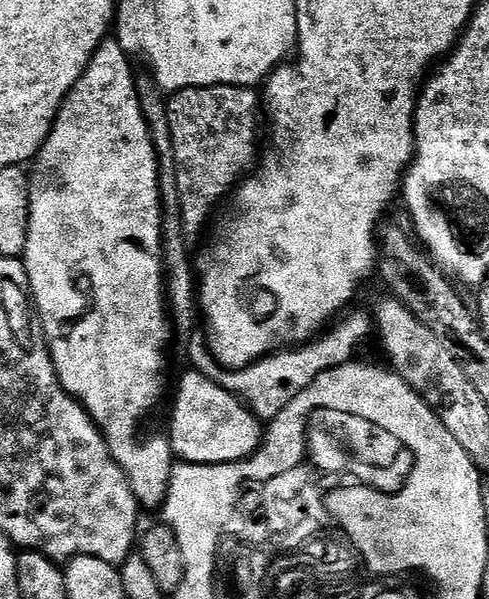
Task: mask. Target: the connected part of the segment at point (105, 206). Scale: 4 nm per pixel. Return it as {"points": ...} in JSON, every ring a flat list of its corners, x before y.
{"points":[[109,37,100,44,100,48,92,55,92,60,88,62,88,67,82,73,82,77,73,85,72,91,64,99,64,103,60,106,60,112,56,114,56,119,52,123,52,132,48,134,48,140,40,147,40,153,34,160,36,168,30,171,30,182,28,184,28,192,30,193,30,209,28,210,28,236,26,237,26,249,22,256,22,262,28,280,30,281,30,299,34,304,35,310,38,312,39,322,42,324,42,334,47,342,48,350,52,353,52,363,56,367,56,375,60,379,60,383,64,386,64,390,77,400,81,407,88,412,88,416,92,418,92,422,100,429,100,434,108,443,110,453,114,457,114,461,128,475,128,480,132,486,132,492,136,498,137,504,141,508,156,507,163,508,165,501,168,499,168,486,170,485,170,477,172,476,172,468,174,466,174,452,172,449,172,440,167,434,152,435,149,439,140,439,140,418,155,405,160,399,160,390,164,387,164,350,168,347,168,327,170,331,170,312,166,306,166,280,164,278,164,261,162,258,162,204,160,201,160,164,156,157,156,147,152,143,152,134,148,132,148,123,144,120,144,114,140,108,140,97,136,92,137,76,132,75,132,67,128,64,129,52,121,47,115,38]]}

